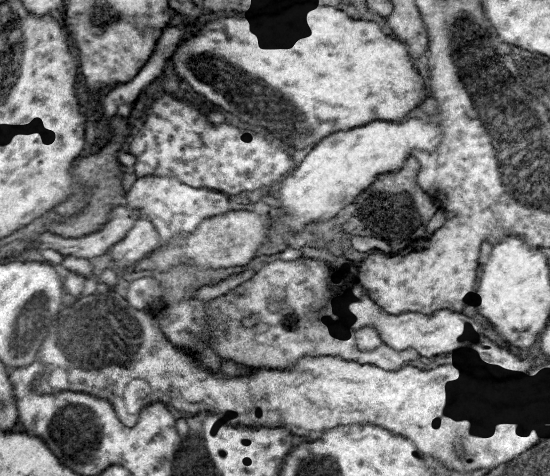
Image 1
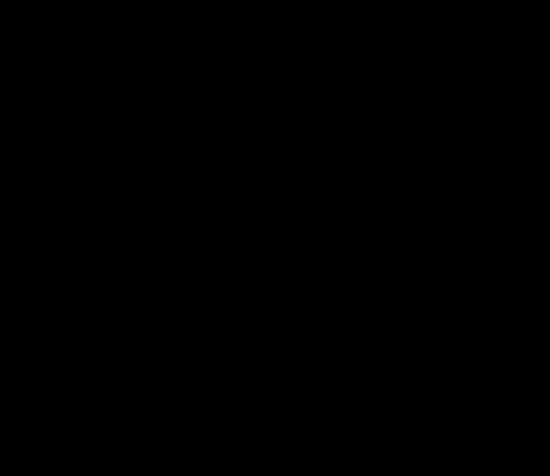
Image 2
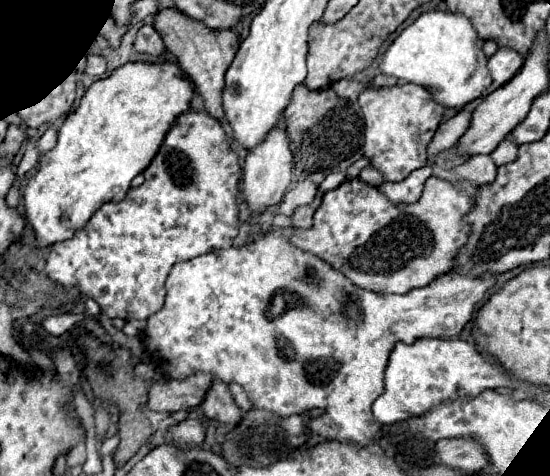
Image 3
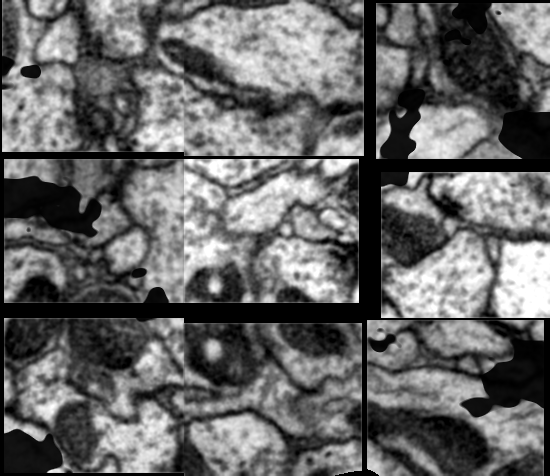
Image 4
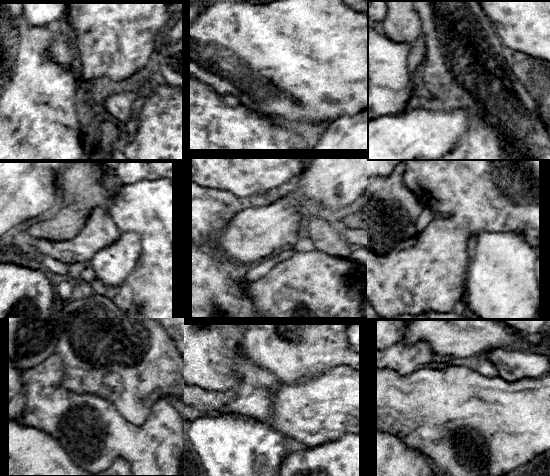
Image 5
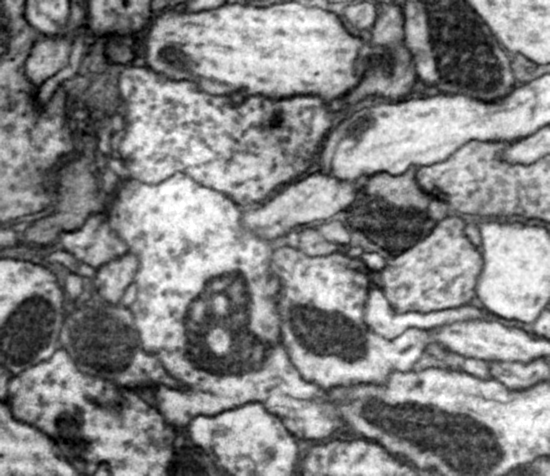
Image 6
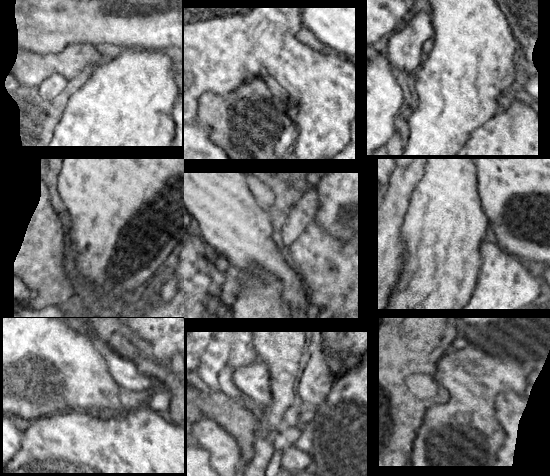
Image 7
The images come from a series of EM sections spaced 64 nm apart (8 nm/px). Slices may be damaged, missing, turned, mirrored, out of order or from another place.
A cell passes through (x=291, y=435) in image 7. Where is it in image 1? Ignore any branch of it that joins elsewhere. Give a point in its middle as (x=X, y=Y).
(x=79, y=265)

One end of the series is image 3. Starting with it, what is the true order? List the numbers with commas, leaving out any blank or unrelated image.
3, 6, 4, 5, 1, 7

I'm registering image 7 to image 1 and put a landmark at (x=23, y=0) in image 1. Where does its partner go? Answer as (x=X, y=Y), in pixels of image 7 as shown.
(x=9, y=455)

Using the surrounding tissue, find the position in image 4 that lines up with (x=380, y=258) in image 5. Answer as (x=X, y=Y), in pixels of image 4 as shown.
(x=405, y=268)

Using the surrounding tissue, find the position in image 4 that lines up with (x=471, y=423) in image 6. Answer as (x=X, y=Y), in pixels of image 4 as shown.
(x=465, y=425)

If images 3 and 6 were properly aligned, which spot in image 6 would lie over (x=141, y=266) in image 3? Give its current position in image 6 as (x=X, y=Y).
(x=174, y=146)

